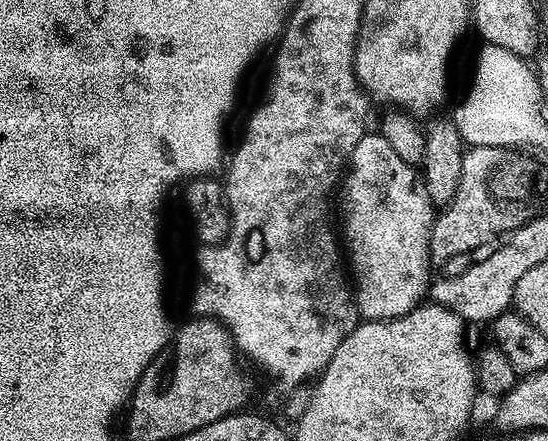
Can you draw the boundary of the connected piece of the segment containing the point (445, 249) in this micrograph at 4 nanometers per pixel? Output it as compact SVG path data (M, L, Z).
M469 146L465 150L463 168L459 172L459 188L452 200L449 201L448 206L444 207L433 220L433 230L430 232L429 261L434 267L445 267L447 260L451 260L451 256L472 255L473 250L479 249L484 242L491 241L496 234L501 234L500 236L508 235L529 221L525 217L526 204L519 206L519 204L501 204L501 202L495 204L495 202L491 202L489 194L487 194L487 188L485 188L485 182L483 182L483 178L489 178L489 176L483 176L483 174L485 172L499 172L499 170L501 172L503 170L505 172L517 172L517 170L521 172L523 170L523 162L519 160L519 156L515 156L515 149L501 146L501 152L499 152L499 146Z

